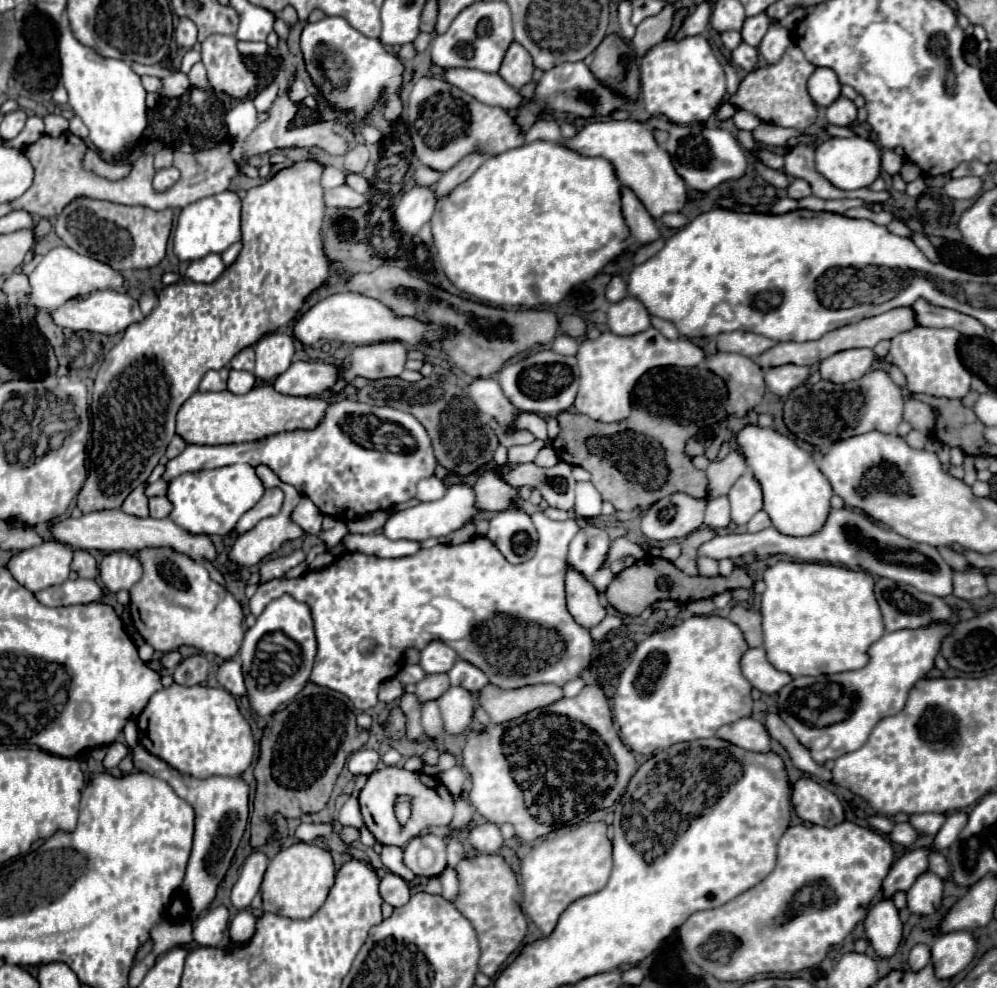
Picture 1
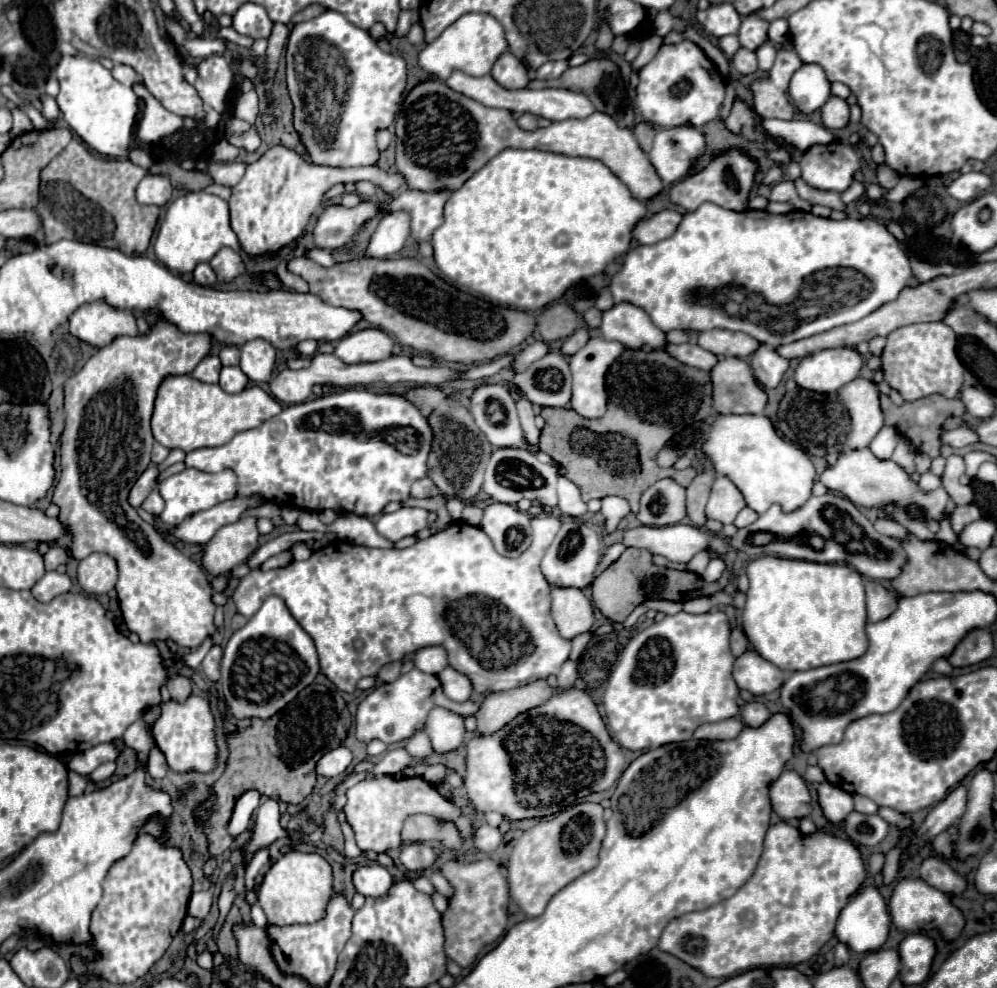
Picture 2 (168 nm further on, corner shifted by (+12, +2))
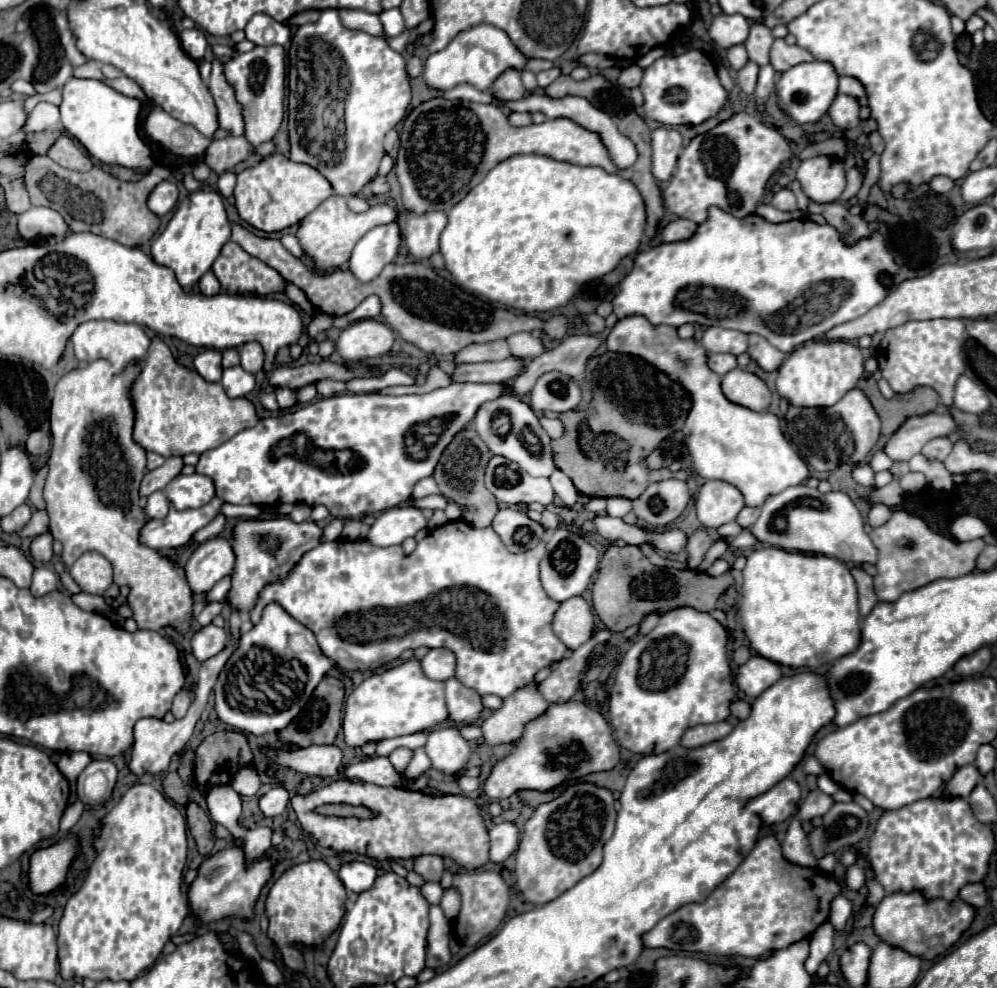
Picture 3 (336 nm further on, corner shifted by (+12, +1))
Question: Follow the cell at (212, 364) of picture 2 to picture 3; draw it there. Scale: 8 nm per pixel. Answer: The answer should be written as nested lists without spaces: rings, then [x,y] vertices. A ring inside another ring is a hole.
[[[205,350],[195,356],[195,370],[207,380],[207,382],[219,382],[221,380],[221,352],[219,350]]]

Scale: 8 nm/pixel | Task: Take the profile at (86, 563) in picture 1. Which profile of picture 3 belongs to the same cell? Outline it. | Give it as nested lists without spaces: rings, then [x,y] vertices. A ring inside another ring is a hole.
[[[41,534],[41,536],[37,536],[37,538],[31,542],[31,548],[29,548],[31,558],[37,560],[37,562],[43,562],[43,564],[49,562],[49,560],[53,558],[51,542],[53,542],[51,534]]]

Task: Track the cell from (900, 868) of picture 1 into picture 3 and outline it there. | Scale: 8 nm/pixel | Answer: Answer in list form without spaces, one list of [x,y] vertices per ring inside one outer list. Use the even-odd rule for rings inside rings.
[[[963,766],[959,768],[953,778],[945,784],[943,788],[943,798],[949,798],[949,796],[957,796],[957,798],[969,798],[971,790],[979,784],[981,780],[981,774],[977,772],[975,766]]]

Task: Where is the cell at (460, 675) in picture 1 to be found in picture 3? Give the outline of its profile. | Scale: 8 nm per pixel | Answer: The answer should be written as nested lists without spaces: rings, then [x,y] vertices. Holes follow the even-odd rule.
[[[449,678],[445,682],[445,698],[449,708],[449,720],[457,726],[475,722],[483,710],[481,696],[475,690],[465,688],[457,678]]]

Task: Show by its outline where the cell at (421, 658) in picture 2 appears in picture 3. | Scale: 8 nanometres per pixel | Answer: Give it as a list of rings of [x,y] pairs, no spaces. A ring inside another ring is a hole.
[[[435,648],[421,660],[423,674],[431,680],[449,680],[455,676],[455,656],[447,648]]]

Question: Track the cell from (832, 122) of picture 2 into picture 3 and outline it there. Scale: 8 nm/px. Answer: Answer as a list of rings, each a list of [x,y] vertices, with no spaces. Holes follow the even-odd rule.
[[[837,94],[837,98],[833,100],[829,108],[829,116],[833,124],[841,130],[855,128],[859,124],[859,102],[853,96]]]

